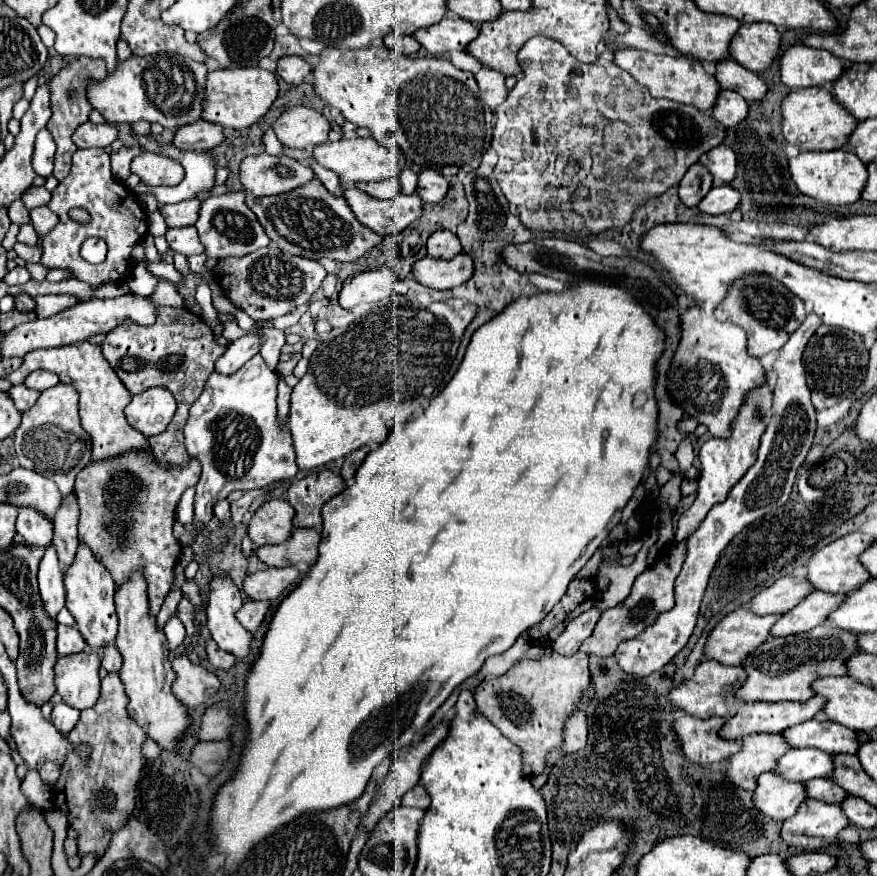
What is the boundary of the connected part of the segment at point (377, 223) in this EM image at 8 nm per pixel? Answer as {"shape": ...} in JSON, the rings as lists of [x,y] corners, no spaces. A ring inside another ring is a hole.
{"shape":[[[355,186],[345,188],[345,200],[353,208],[357,220],[381,236],[403,232],[421,216],[423,208],[417,194],[397,194],[391,200],[377,200]]]}

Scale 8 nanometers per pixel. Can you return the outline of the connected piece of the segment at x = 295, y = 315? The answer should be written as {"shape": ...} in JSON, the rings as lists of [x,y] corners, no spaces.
{"shape":[[[305,304],[305,306],[301,306],[301,308],[297,308],[297,310],[293,310],[293,312],[285,314],[285,316],[281,316],[281,318],[277,318],[277,320],[273,320],[275,328],[285,330],[285,328],[289,328],[289,326],[297,324],[297,322],[299,322],[299,318],[305,314],[305,310],[307,310],[307,308],[309,308],[309,304]]]}

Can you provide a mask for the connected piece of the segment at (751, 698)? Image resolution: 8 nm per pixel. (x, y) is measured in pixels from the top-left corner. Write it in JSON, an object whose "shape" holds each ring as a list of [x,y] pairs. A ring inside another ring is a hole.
{"shape":[[[827,624],[813,628],[811,632],[791,634],[783,638],[769,638],[761,644],[753,654],[747,656],[743,668],[747,670],[747,682],[735,692],[743,702],[781,702],[781,700],[797,700],[805,702],[813,698],[811,682],[823,676],[845,676],[845,662],[857,654],[857,634],[845,632],[841,628],[829,628]]]}

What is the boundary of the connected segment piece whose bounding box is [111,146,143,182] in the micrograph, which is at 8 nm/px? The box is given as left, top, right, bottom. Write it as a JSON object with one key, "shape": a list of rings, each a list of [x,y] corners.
{"shape":[[[131,146],[131,148],[121,148],[121,150],[117,150],[117,152],[113,152],[111,154],[111,172],[113,172],[113,176],[117,178],[117,180],[121,180],[121,182],[125,182],[129,176],[131,176],[131,170],[129,170],[129,166],[131,166],[131,160],[135,158],[135,156],[139,156],[143,150],[139,148],[139,146]]]}

